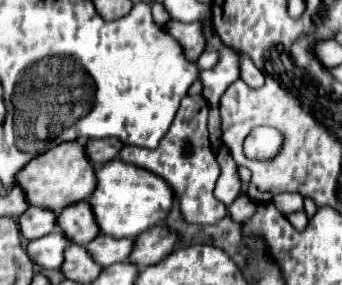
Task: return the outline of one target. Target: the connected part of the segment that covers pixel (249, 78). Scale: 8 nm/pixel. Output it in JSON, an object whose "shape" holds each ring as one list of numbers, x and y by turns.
{"shape":[[235,51,239,55,239,71,241,71,241,79,251,87,251,89,259,89,265,83,265,75,255,67,255,63,251,59,247,59,241,51]]}

